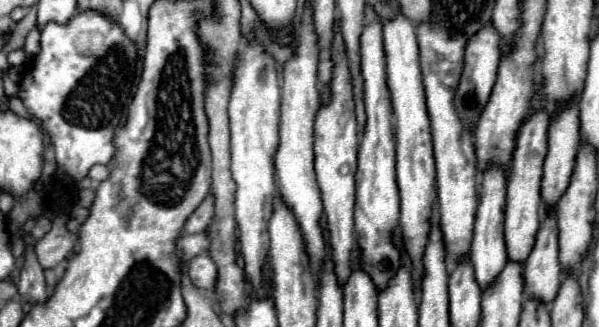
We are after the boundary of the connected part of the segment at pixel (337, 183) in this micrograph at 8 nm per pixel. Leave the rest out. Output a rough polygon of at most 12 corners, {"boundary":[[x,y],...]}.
{"boundary":[[333,28],[315,172],[341,284],[355,246],[359,128],[345,40]]}

